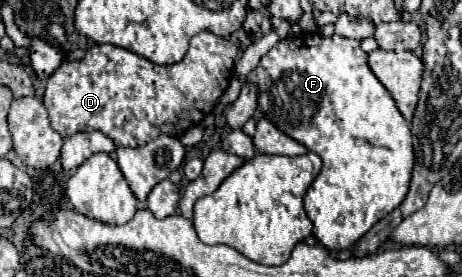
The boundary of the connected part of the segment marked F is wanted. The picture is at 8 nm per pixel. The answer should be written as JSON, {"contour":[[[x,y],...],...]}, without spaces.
{"contour":[[[320,34],[284,38],[260,58],[258,66],[246,76],[246,82],[258,86],[258,108],[264,116],[286,136],[318,154],[324,162],[322,172],[304,196],[304,208],[320,244],[328,250],[346,250],[378,220],[400,206],[408,194],[414,168],[412,134],[388,90],[370,70],[368,54],[360,48],[360,40],[342,38],[338,34],[330,38]]]}

